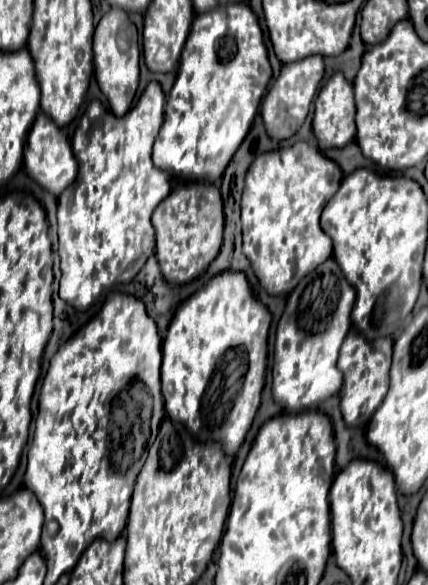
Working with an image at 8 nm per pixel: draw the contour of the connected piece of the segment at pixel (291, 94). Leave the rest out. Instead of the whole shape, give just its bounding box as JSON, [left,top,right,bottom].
[261,56,325,142]

